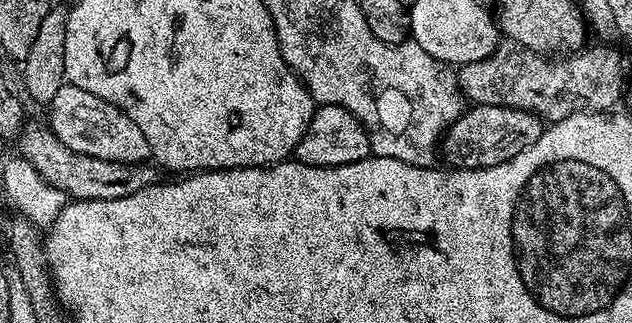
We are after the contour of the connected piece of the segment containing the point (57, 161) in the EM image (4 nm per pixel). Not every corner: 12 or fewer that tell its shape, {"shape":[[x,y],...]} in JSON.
{"shape":[[24,124],[18,156],[77,201],[125,199],[160,180],[147,161],[117,163]]}

